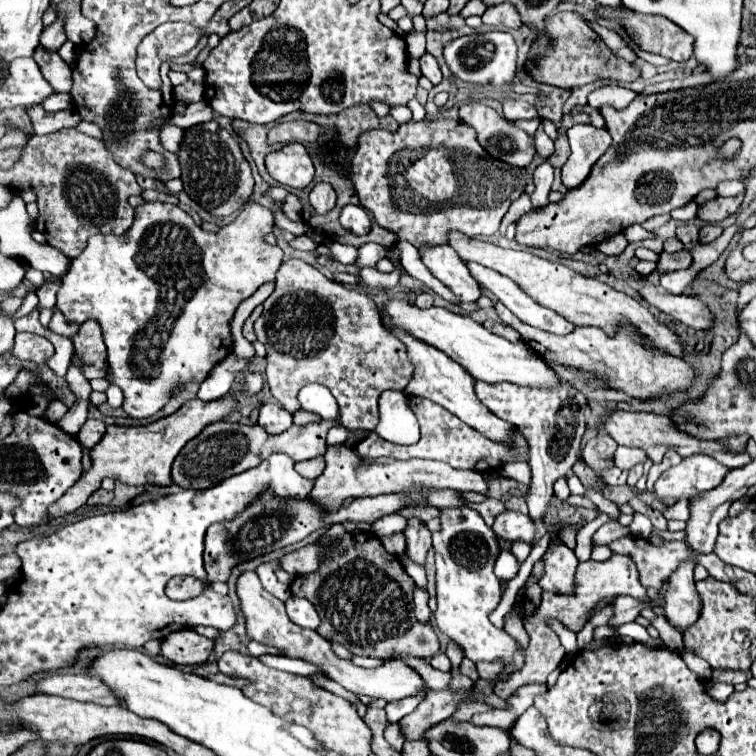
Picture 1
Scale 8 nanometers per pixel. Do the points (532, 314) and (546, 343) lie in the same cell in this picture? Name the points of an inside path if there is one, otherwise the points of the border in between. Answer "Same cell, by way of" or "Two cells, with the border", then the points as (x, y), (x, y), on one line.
Two cells, with the border (500, 305), (511, 310), (512, 314), (516, 315), (522, 322), (557, 335), (568, 335), (575, 328), (575, 325)

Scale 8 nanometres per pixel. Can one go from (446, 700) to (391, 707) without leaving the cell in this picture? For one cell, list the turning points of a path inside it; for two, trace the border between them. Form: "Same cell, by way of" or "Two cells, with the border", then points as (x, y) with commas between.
Two cells, with the border (397, 723), (397, 721), (411, 714), (420, 705), (420, 702), (426, 697), (428, 690)

